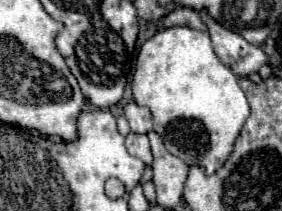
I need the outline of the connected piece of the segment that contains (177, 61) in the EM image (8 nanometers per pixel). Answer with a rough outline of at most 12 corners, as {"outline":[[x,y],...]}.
{"outline":[[210,35],[140,47],[132,93],[166,149],[208,175],[250,107]]}

